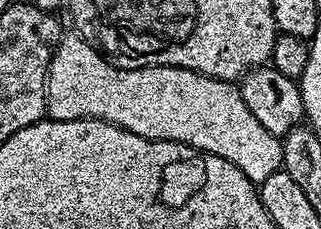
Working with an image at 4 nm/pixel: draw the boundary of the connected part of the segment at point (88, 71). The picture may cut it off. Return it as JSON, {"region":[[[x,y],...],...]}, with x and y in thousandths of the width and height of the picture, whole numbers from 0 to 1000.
{"region":[[[234,140],[202,144],[162,231],[150,301],[143,498],[168,533],[290,515],[483,620],[579,629],[626,672],[664,672],[704,694],[801,803],[822,795],[829,769],[854,769],[854,751],[879,729],[875,607],[857,603],[850,585],[829,576],[829,559],[816,559],[816,541],[804,541],[801,515],[779,489],[779,472],[766,472],[766,437],[754,437],[745,389],[726,362],[629,332],[579,297],[458,288],[393,306],[340,271]]]}

